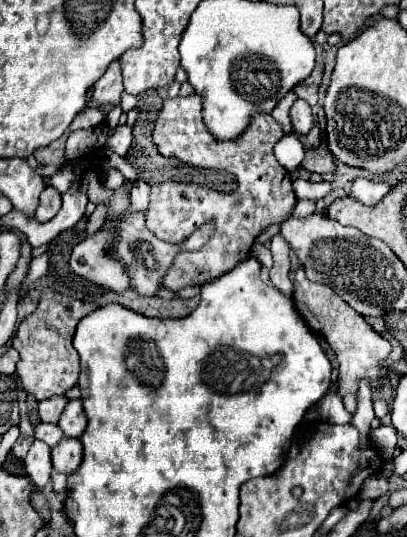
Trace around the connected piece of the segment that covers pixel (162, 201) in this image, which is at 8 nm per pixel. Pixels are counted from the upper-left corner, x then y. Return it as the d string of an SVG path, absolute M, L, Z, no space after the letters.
M192 94L188 98L166 98L164 106L154 124L154 144L162 156L172 156L184 164L196 168L224 170L236 176L238 190L224 194L198 184L186 182L162 182L152 186L150 206L146 210L146 226L154 236L164 242L180 244L190 234L209 221L214 224L214 234L204 244L202 250L180 252L174 260L174 266L166 274L164 286L172 292L196 284L202 286L226 272L250 256L250 248L256 236L270 224L284 222L296 204L292 192L292 180L274 156L274 144L284 136L280 124L272 116L256 116L250 124L250 132L244 132L238 140L222 142L214 140L206 126L202 124L202 106L200 96Z

